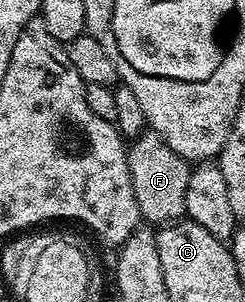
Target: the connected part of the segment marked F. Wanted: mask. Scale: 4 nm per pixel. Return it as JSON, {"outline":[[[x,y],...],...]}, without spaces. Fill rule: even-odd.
{"outline":[[[143,133],[133,140],[126,152],[126,160],[132,177],[132,189],[139,216],[150,225],[155,225],[154,223],[165,225],[181,220],[186,214],[186,194],[191,164],[180,158],[159,135],[153,133]]]}

